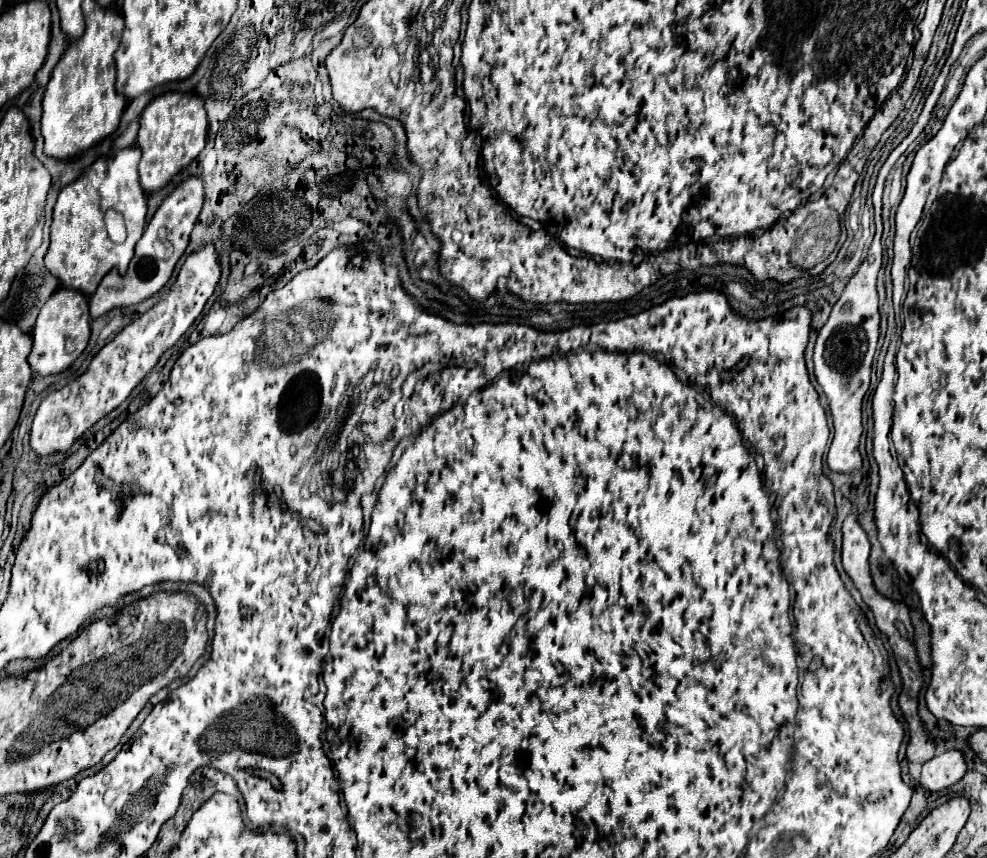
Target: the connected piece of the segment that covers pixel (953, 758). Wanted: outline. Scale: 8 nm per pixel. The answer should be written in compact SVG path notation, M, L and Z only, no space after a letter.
M962 749L944 751L922 765L920 785L930 791L942 791L962 779L966 773L966 757Z

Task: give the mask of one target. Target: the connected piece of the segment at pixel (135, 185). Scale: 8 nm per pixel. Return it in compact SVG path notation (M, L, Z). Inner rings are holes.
M128 147L114 155L100 157L92 167L84 171L82 177L60 191L50 227L50 245L44 259L48 271L56 279L60 279L64 287L76 289L84 295L92 295L102 277L112 267L118 267L120 275L126 273L128 263L134 257L134 247L140 241L146 223L146 193L138 181L138 161L138 147ZM106 209L124 213L128 235L122 243L110 241L106 233Z

